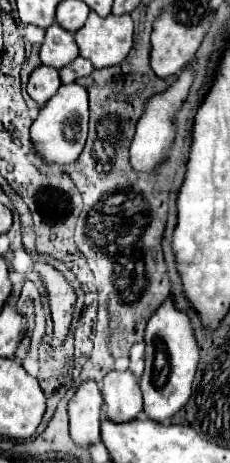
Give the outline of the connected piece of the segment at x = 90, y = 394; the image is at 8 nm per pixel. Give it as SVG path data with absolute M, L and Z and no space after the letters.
M83 381L77 393L69 401L69 429L77 445L89 447L99 441L99 421L101 421L103 395L95 381Z

